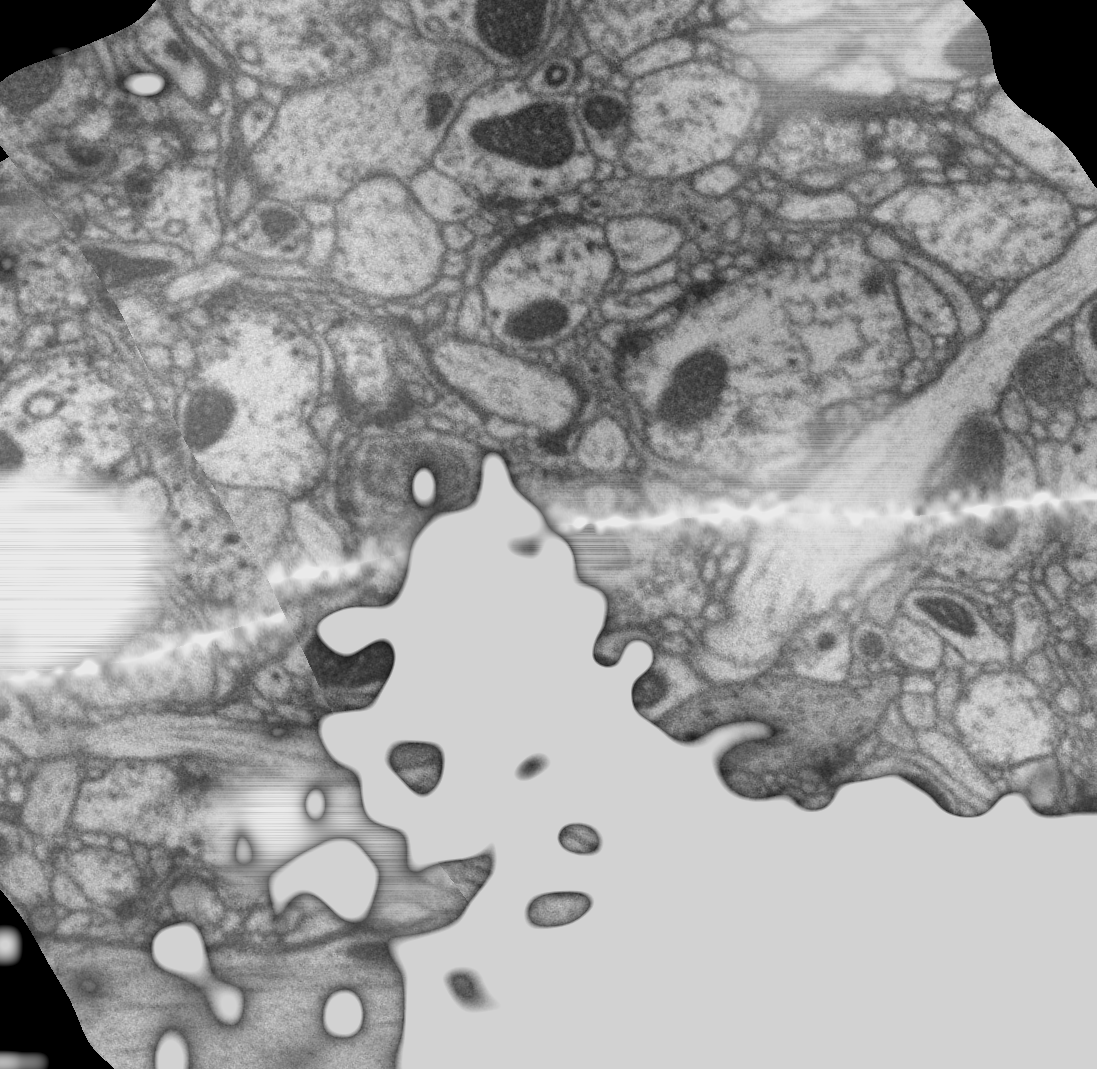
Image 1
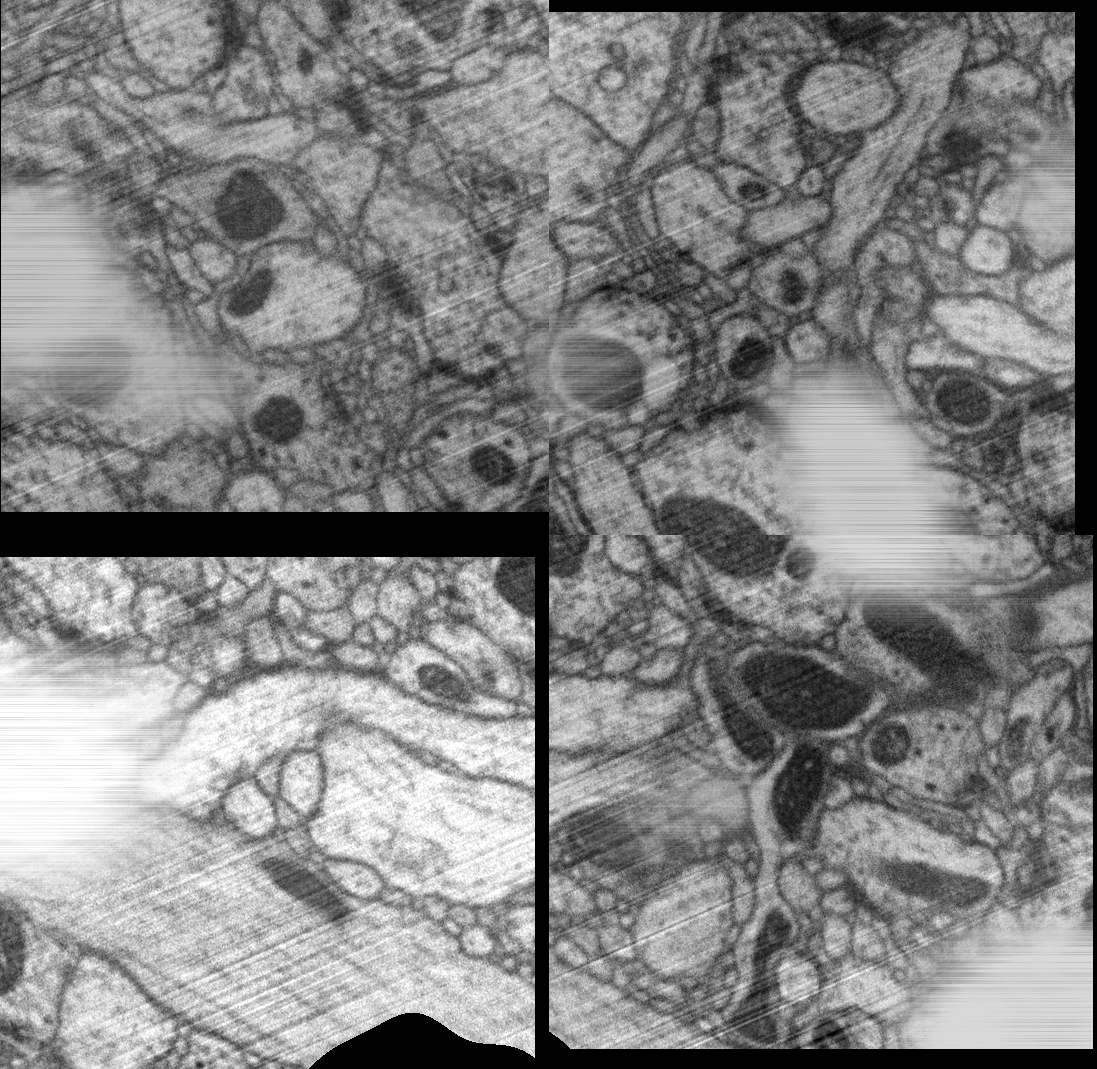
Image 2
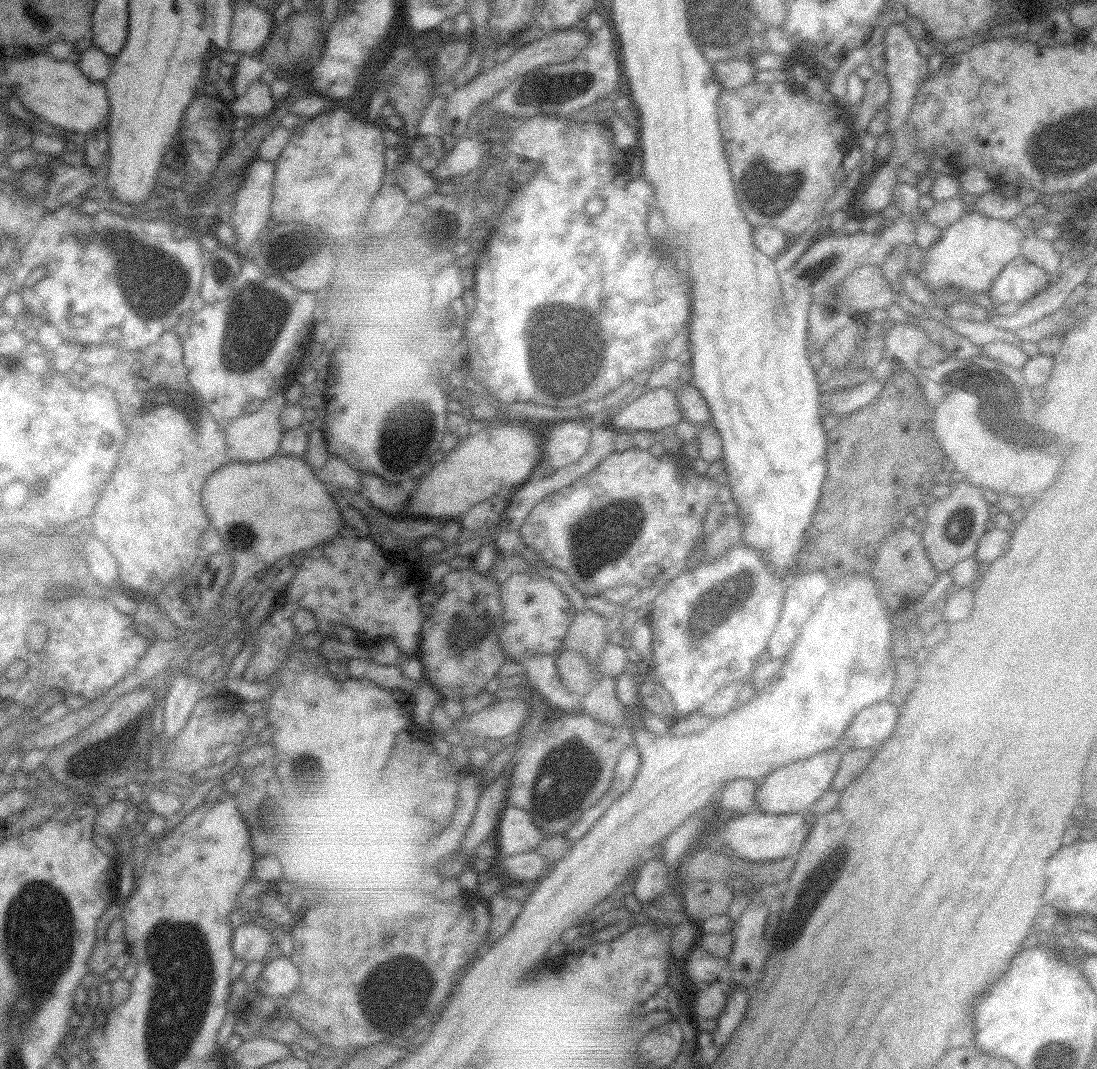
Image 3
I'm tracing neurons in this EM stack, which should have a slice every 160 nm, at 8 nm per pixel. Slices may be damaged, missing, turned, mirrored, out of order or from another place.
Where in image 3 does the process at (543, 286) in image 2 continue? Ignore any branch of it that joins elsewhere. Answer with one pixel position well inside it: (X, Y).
(263, 511)

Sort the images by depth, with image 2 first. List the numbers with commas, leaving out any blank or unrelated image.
2, 3, 1

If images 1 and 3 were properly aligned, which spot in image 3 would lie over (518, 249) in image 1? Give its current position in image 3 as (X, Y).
(339, 396)

